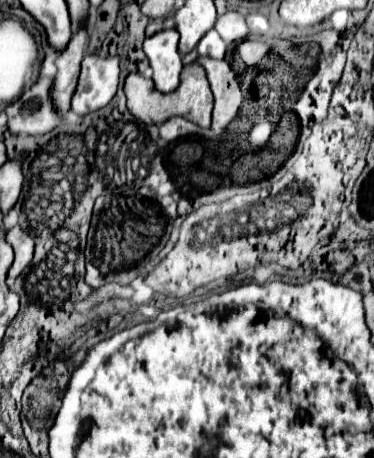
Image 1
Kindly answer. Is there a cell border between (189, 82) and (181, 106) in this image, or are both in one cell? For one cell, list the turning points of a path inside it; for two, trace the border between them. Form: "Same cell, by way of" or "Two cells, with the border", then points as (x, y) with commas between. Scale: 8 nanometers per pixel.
Same cell, by way of (185, 94)

